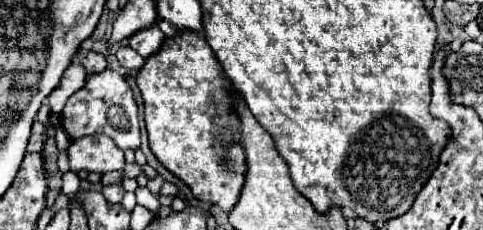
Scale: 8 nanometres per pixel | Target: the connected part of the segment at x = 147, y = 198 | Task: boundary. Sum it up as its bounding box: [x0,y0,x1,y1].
[136,187,160,213]

